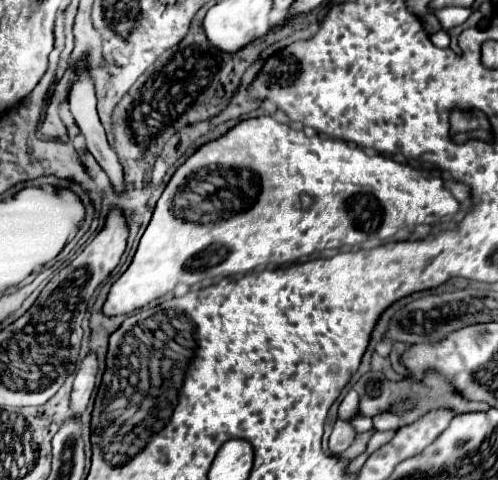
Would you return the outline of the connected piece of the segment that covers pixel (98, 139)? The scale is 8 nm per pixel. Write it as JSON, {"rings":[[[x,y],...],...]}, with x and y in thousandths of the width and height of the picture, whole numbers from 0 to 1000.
{"rings":[[[159,123],[151,131],[151,165],[147,165],[147,177],[143,177],[143,190],[139,190],[139,219],[143,219],[143,235],[151,244],[151,256],[159,260],[167,285],[171,285],[171,298],[175,298],[175,310],[183,315],[183,323],[195,331],[195,340],[211,352],[211,360],[219,365],[227,390],[235,398],[247,398],[247,352],[235,335],[235,323],[231,315],[223,310],[223,302],[215,298],[215,285],[211,285],[211,269],[199,252],[199,240],[195,240],[195,198],[191,198],[191,173],[187,173],[187,156],[183,156],[183,144],[179,144],[179,131],[175,123]]]}

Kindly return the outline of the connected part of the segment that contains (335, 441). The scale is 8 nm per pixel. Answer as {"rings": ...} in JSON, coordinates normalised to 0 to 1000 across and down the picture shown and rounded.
{"rings":[[[677,873],[669,902],[661,910],[661,935],[677,948],[677,944],[693,940],[705,923],[709,923],[709,894],[697,881],[689,881],[685,873]]]}

